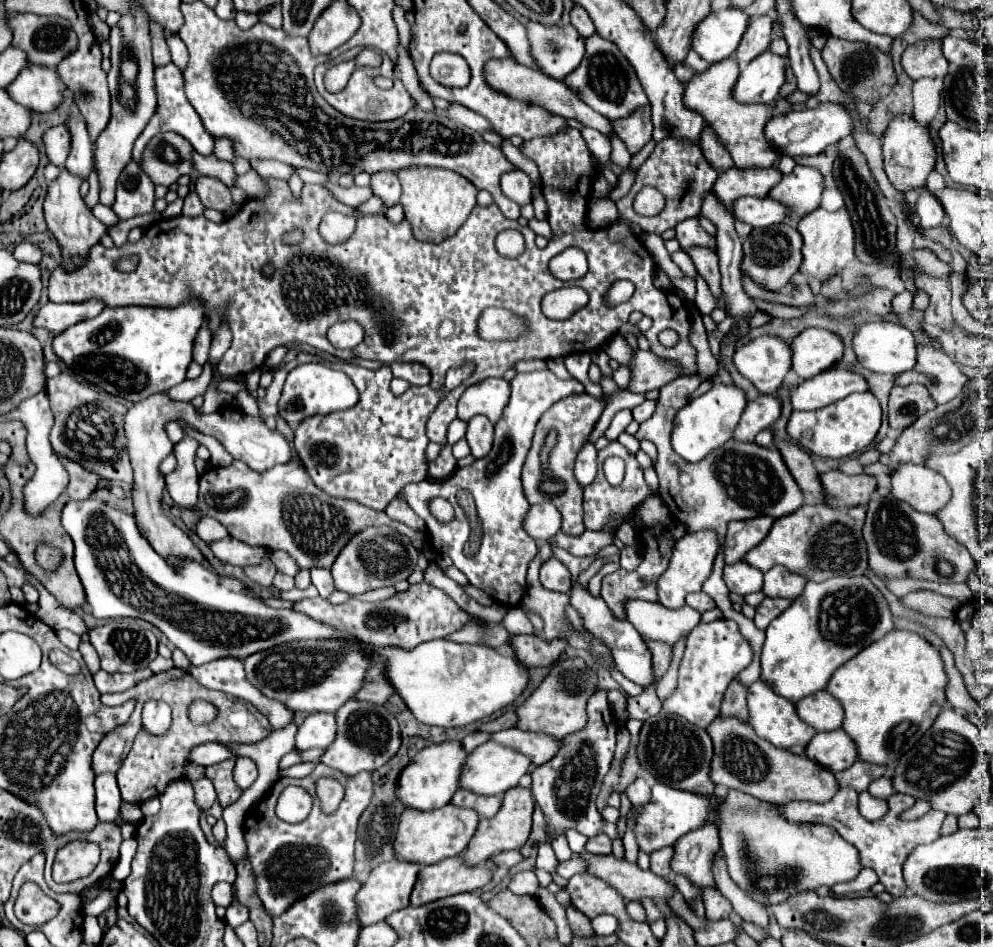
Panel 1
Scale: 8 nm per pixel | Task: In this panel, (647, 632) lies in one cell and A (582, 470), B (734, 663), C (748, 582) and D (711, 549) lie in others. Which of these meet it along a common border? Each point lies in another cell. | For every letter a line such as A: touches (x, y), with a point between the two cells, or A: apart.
A: apart
B: touches (692, 629)
C: apart
D: touches (669, 607)

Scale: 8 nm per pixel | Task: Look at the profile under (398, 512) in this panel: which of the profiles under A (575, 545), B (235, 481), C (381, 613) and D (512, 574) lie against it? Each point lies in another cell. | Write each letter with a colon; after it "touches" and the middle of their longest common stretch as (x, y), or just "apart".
A: apart
B: touches (403, 523)
C: apart
D: touches (414, 511)

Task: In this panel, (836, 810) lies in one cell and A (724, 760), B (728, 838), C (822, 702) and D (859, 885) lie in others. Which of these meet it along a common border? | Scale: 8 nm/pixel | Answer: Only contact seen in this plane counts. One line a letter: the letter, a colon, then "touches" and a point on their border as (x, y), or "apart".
A: touches (810, 800)
B: touches (852, 845)
C: apart
D: touches (873, 870)

